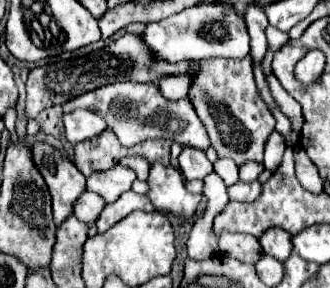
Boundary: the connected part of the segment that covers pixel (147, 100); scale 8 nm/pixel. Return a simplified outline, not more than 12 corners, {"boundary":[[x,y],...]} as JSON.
{"boundary":[[113,83],[63,111],[99,113],[121,145],[149,137],[197,149],[209,135],[189,99]]}

